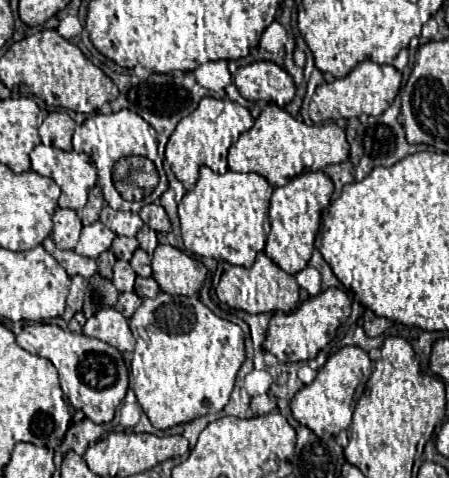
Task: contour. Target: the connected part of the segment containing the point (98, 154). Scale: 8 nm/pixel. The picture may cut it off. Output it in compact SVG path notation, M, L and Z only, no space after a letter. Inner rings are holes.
M120 110L120 112L112 112L112 114L94 114L90 118L86 118L80 126L76 126L76 132L74 132L74 150L76 152L84 152L88 154L94 162L96 162L96 168L98 168L98 184L102 188L102 194L104 194L104 200L114 208L114 210L134 210L132 202L126 202L118 190L114 188L112 184L112 166L122 158L122 156L130 156L130 154L136 154L136 156L146 156L150 158L158 172L162 174L162 186L160 190L156 190L158 194L164 190L164 184L166 184L166 176L164 176L164 170L162 170L162 160L158 158L158 140L156 140L156 132L154 128L142 118L138 116L136 112L132 110Z

